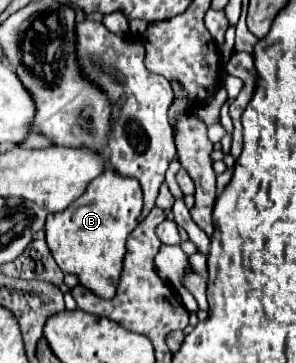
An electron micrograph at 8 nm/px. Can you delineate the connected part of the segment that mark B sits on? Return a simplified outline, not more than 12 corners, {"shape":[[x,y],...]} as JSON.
{"shape":[[106,165],[44,231],[64,273],[114,297],[142,189]]}

